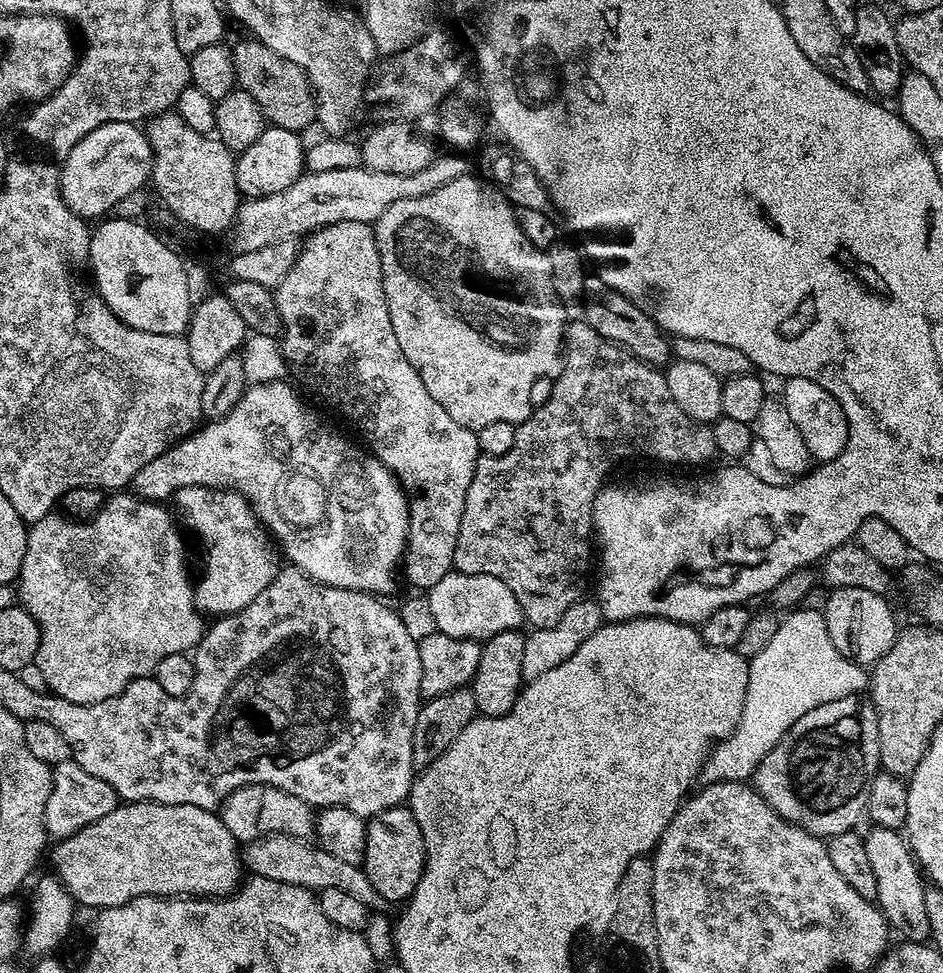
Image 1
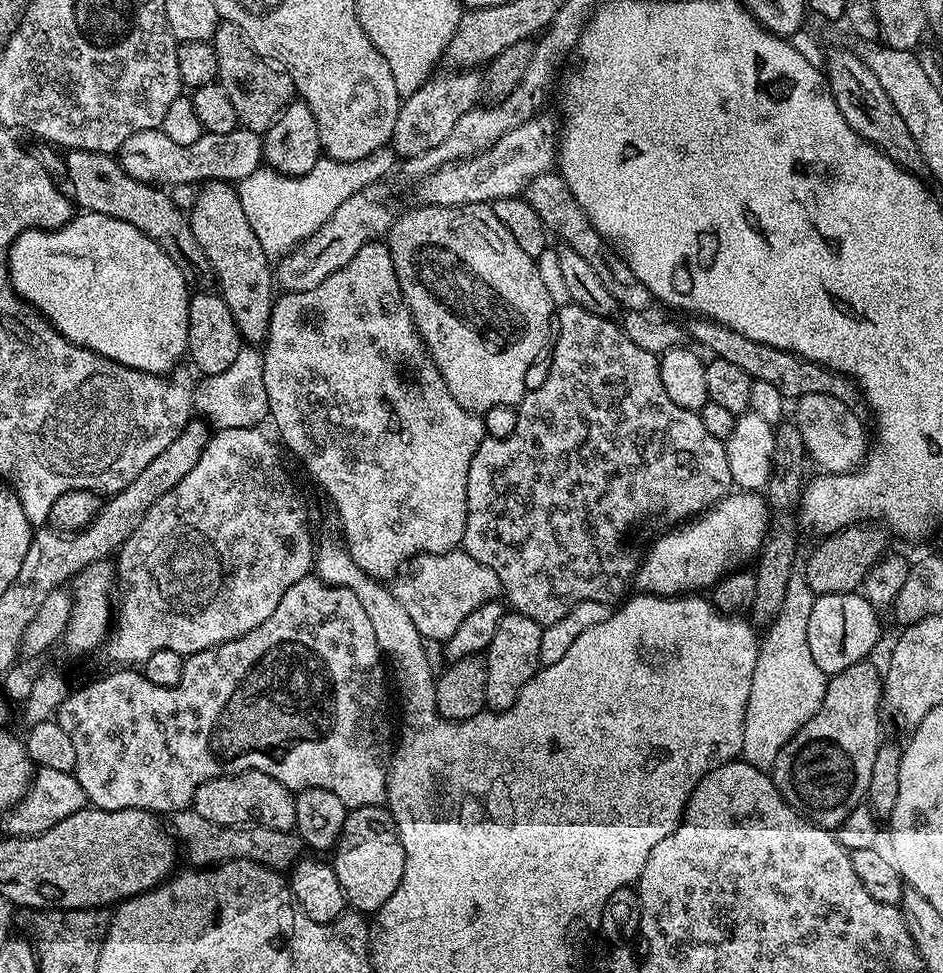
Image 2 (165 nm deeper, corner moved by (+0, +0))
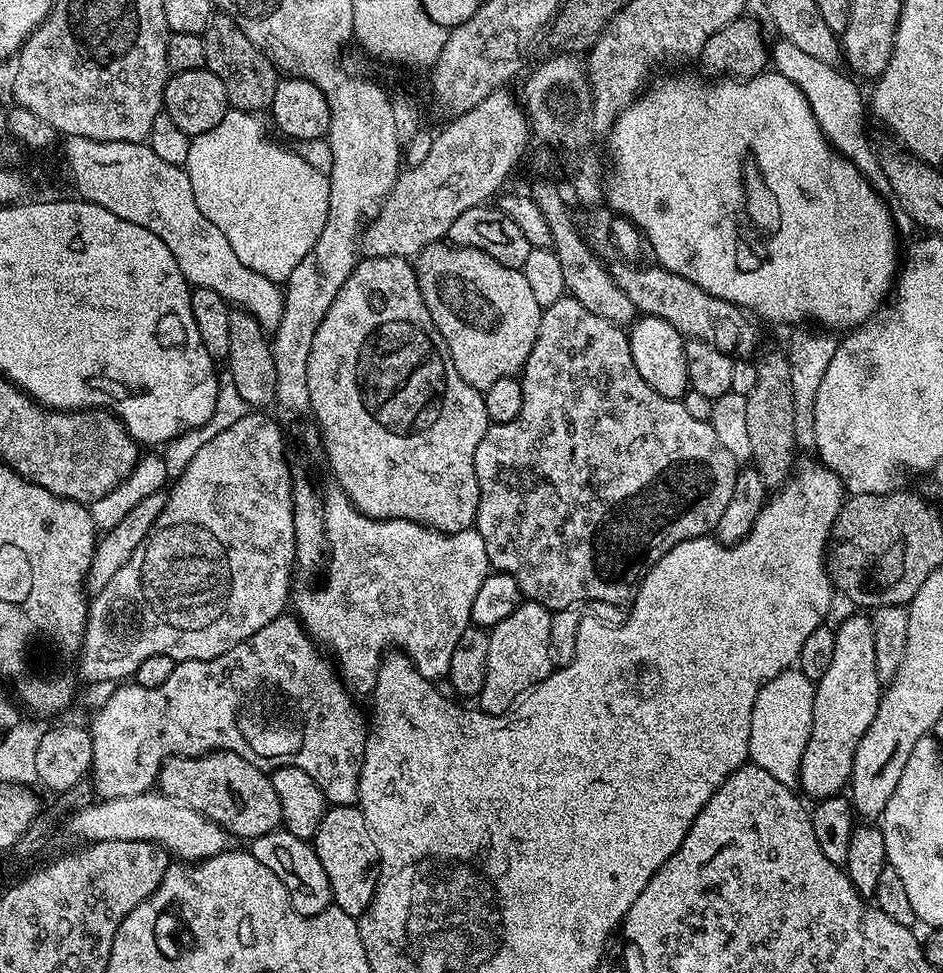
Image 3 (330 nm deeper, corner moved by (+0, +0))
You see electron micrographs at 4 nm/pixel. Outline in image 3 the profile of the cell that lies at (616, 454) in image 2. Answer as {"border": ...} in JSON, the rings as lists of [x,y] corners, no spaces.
{"border":[[[565,294],[554,302],[554,306],[541,311],[538,338],[524,363],[519,382],[522,386],[522,410],[518,410],[518,418],[514,418],[514,422],[489,423],[486,434],[482,434],[482,442],[478,442],[478,450],[474,450],[474,474],[478,478],[480,495],[474,530],[482,534],[489,565],[495,571],[510,574],[510,578],[518,582],[524,600],[533,600],[550,610],[587,600],[631,605],[640,593],[640,584],[648,571],[663,556],[670,554],[678,542],[715,533],[718,518],[722,518],[730,494],[734,494],[738,461],[722,447],[722,442],[718,442],[708,421],[693,418],[683,400],[662,398],[662,394],[658,394],[658,390],[638,374],[638,366],[634,366],[630,354],[627,331],[619,324],[606,322],[606,318],[598,318],[598,314],[590,314],[590,310],[586,310],[586,306],[573,296]]]}

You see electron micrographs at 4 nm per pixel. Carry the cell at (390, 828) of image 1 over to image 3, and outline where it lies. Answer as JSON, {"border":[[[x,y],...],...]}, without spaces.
{"border":[[[351,804],[329,807],[316,831],[314,847],[318,862],[322,862],[322,870],[326,870],[326,878],[330,878],[333,905],[346,910],[346,914],[359,918],[368,910],[380,877],[378,846],[359,807]]]}

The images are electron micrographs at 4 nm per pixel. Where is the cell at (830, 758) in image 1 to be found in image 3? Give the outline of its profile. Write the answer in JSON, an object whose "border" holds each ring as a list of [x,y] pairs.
{"border":[[[856,615],[860,616],[842,621],[840,628],[835,629],[834,658],[830,666],[826,666],[826,674],[815,681],[812,723],[806,750],[801,754],[798,784],[804,787],[805,797],[812,796],[816,800],[839,796],[849,787],[858,742],[862,734],[866,734],[870,722],[874,722],[874,714],[878,714],[882,685],[874,666],[874,630],[867,615]]]}

